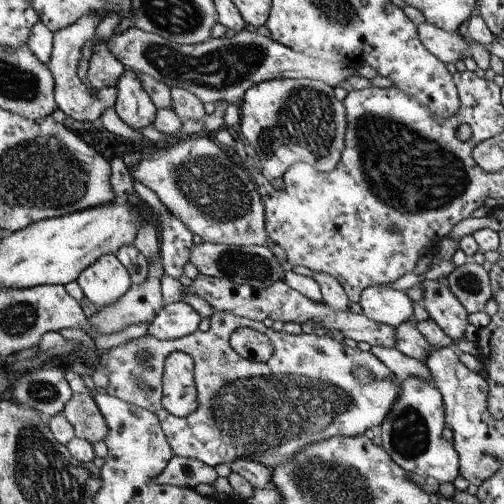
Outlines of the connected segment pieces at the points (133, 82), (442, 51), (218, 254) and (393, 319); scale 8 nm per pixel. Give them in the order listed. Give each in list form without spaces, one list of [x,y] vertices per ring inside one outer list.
[[[125,68],[114,88],[117,89],[114,109],[121,120],[135,128],[153,124],[157,108],[135,70]]]
[[[429,22],[421,23],[417,26],[419,39],[431,52],[445,64],[454,64],[458,60],[471,57],[470,40],[468,34],[458,31],[447,31]]]
[[[201,242],[199,246],[191,248],[189,262],[196,265],[203,275],[228,279],[235,283],[250,285],[253,287],[269,287],[275,282],[284,280],[285,270],[282,263],[276,259],[274,254],[266,246],[231,246],[216,243]]]
[[[370,285],[360,295],[359,305],[366,318],[396,328],[413,318],[412,299],[387,285]]]

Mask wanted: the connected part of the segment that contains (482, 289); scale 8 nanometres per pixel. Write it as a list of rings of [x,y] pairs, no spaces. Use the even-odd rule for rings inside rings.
[[[476,258],[457,266],[447,276],[448,286],[456,298],[467,310],[467,314],[485,310],[485,306],[492,300],[493,292],[490,284],[489,272]]]

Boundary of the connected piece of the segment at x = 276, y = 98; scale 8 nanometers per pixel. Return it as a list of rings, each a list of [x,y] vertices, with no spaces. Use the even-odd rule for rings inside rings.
[[[272,79],[251,87],[243,96],[240,106],[240,126],[242,137],[251,144],[258,154],[268,158],[274,152],[273,144],[301,145],[304,162],[312,165],[319,173],[327,173],[336,168],[345,147],[347,129],[347,110],[342,101],[338,101],[333,88],[316,79]]]

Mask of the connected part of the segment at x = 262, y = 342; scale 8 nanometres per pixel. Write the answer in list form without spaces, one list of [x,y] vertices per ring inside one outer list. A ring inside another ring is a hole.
[[[248,326],[236,328],[230,334],[229,343],[238,355],[254,362],[267,362],[273,353],[273,344],[268,336]]]

